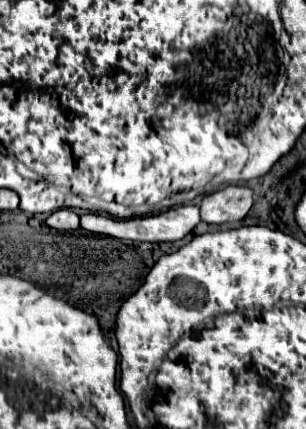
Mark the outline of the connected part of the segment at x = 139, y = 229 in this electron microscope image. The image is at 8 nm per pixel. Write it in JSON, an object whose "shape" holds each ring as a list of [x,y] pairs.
{"shape":[[[185,204],[177,208],[169,208],[159,214],[143,216],[143,218],[129,218],[129,220],[117,220],[111,216],[101,216],[87,212],[81,216],[81,228],[93,234],[103,234],[119,240],[139,240],[139,242],[177,242],[183,236],[187,236],[195,226],[199,224],[199,206]]]}

